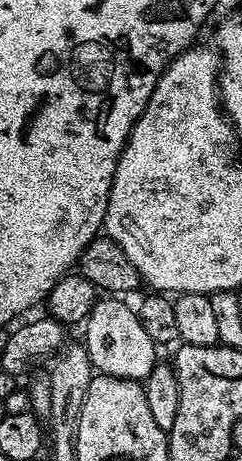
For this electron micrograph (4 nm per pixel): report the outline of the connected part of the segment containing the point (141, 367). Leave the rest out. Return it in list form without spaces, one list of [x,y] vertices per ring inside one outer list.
[[[102,297],[96,301],[82,325],[82,344],[88,350],[92,368],[97,374],[143,382],[158,363],[158,346],[150,339],[150,335],[146,335],[139,312],[124,301],[127,300],[120,297]]]

